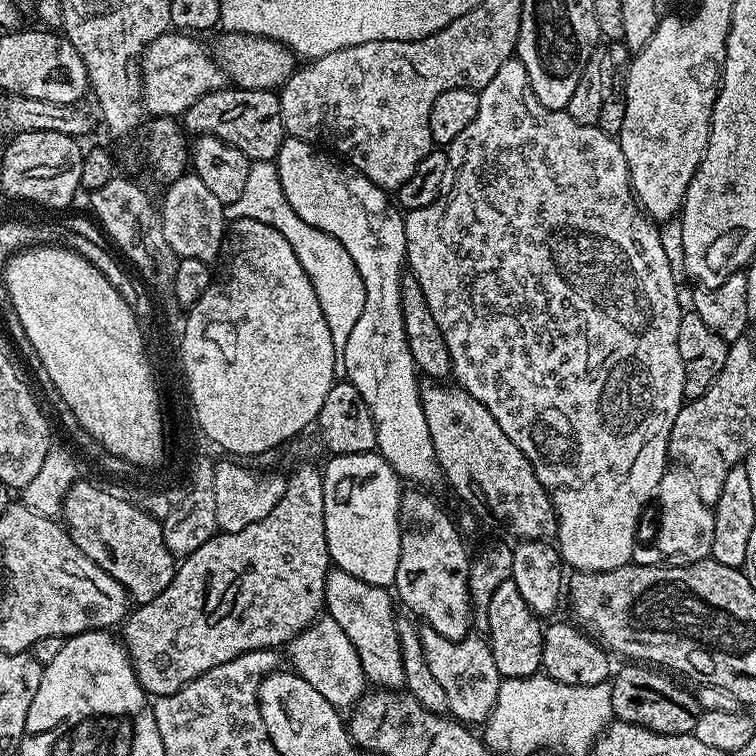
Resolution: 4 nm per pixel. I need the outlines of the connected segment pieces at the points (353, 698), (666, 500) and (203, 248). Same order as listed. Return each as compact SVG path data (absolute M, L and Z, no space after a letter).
M321 615L288 641L286 651L292 659L291 667L294 671L306 678L306 682L310 682L310 686L314 686L314 690L318 690L318 694L322 694L322 698L326 698L326 702L330 702L335 708L351 709L364 695L366 681L362 662L358 662L358 652L354 650L350 638L346 638L342 626L334 622L334 618Z
M683 470L665 471L654 496L660 499L660 525L656 528L656 544L649 548L638 546L632 555L638 564L658 564L661 566L679 566L697 564L712 555L714 542L714 514L709 505L698 498L698 490L692 485L692 477Z
M195 174L179 176L167 185L164 201L158 204L160 232L164 235L167 251L177 258L198 258L211 265L219 261L226 239L224 206Z

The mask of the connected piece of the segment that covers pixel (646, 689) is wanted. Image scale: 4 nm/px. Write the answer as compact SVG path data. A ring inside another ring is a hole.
M628 662L613 673L611 686L611 710L613 717L654 729L664 734L695 733L696 723L702 711L700 703L691 691L679 688L669 673L638 662Z

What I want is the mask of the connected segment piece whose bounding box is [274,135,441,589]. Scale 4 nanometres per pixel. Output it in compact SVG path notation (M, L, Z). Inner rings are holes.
M285 135L274 163L282 194L286 194L286 202L290 202L294 214L298 214L302 222L330 234L330 238L338 238L338 242L346 246L346 254L354 258L358 274L362 274L362 286L366 286L366 306L362 306L362 315L358 322L354 322L354 330L350 330L350 338L346 338L346 346L342 349L342 372L343 375L344 372L348 375L345 376L347 383L352 384L354 390L362 394L366 406L370 406L379 452L332 456L329 464L323 465L324 525L328 559L335 567L341 568L346 574L354 574L354 578L362 582L391 589L397 573L400 540L399 504L402 485L400 486L396 472L413 480L411 483L416 486L432 484L436 476L438 480L441 475L440 463L434 454L434 442L430 438L430 426L426 426L426 414L422 414L421 387L416 382L416 363L406 342L406 326L402 326L400 279L404 275L408 254L404 216L385 189L370 182L370 178L366 178L347 163L339 159L331 160L320 152L323 151L317 145Z

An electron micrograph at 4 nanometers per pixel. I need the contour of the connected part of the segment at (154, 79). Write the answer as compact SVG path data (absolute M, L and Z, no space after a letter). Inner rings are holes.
M183 30L163 32L150 46L146 46L140 57L140 74L142 77L142 108L153 117L183 117L184 111L202 94L210 94L214 90L225 87L224 71L212 59L211 51L199 44L195 35Z

